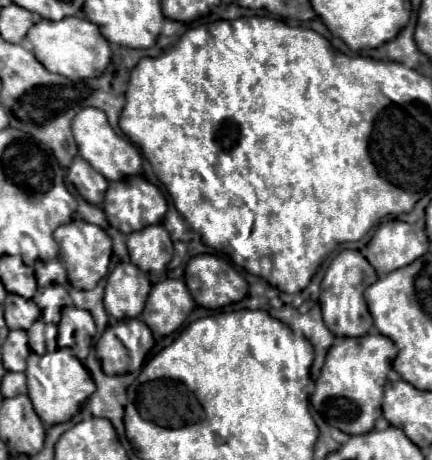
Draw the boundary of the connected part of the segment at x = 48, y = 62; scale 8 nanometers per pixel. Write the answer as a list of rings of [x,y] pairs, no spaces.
[[[68,16],[64,20],[40,20],[28,30],[28,40],[36,60],[54,74],[64,74],[66,78],[94,78],[102,74],[110,62],[112,50],[108,40],[102,36],[100,28],[86,18]]]

